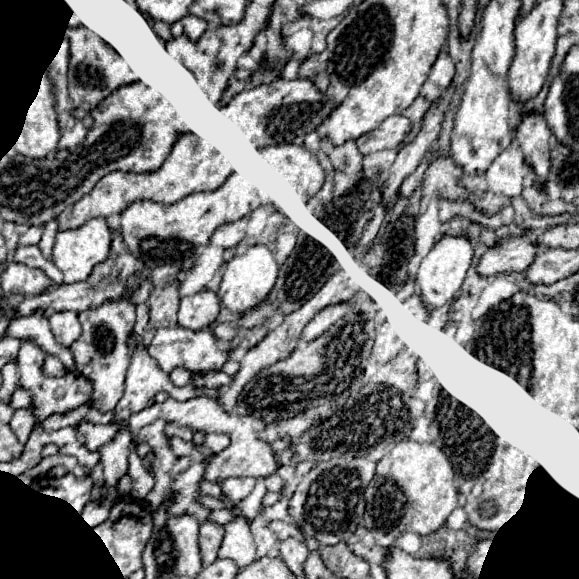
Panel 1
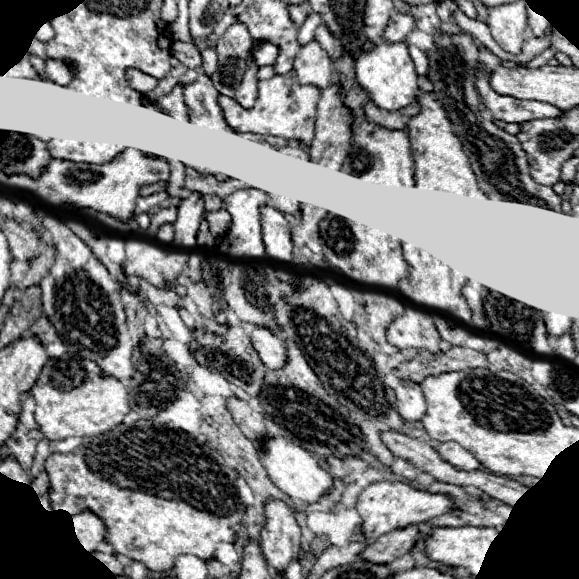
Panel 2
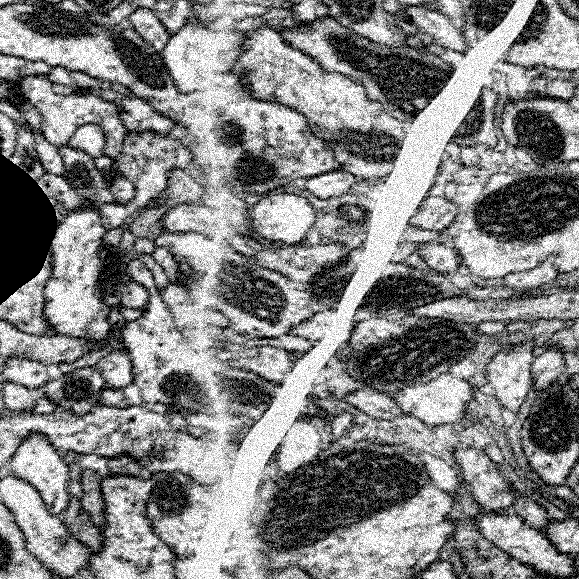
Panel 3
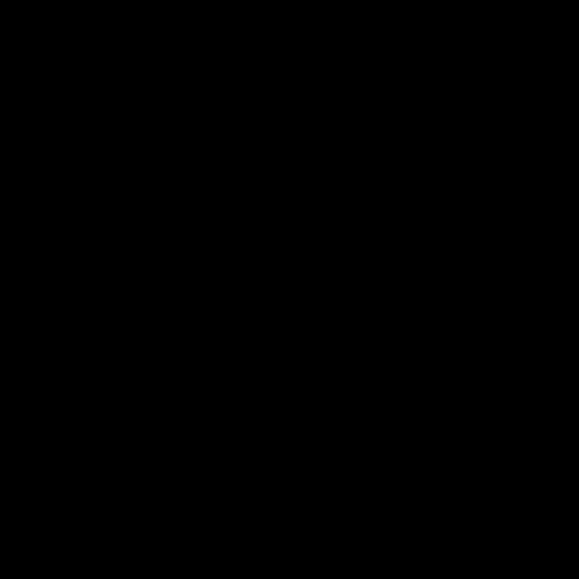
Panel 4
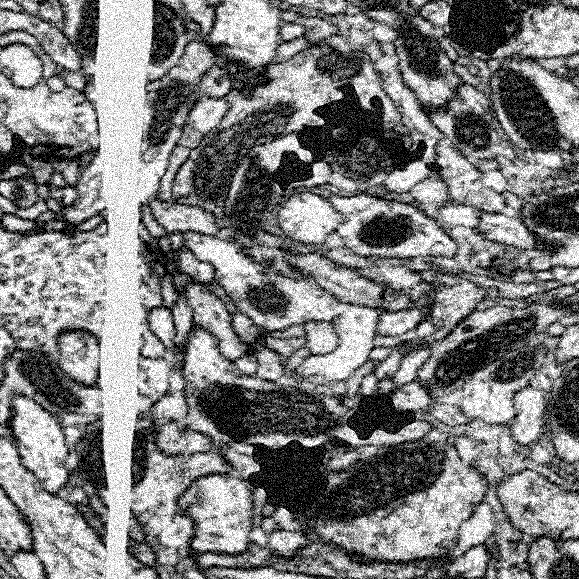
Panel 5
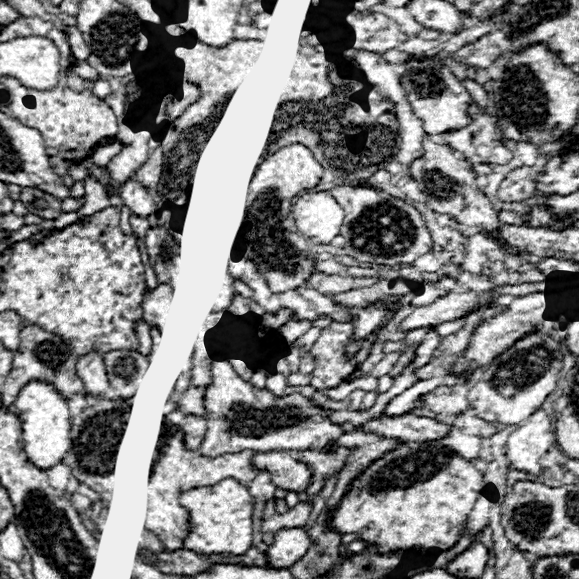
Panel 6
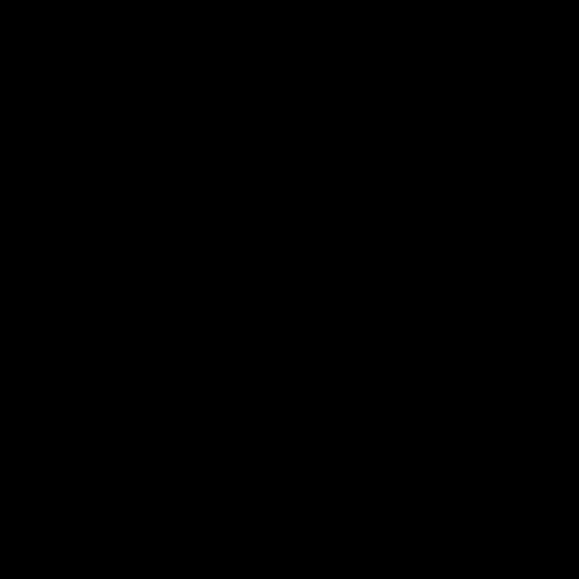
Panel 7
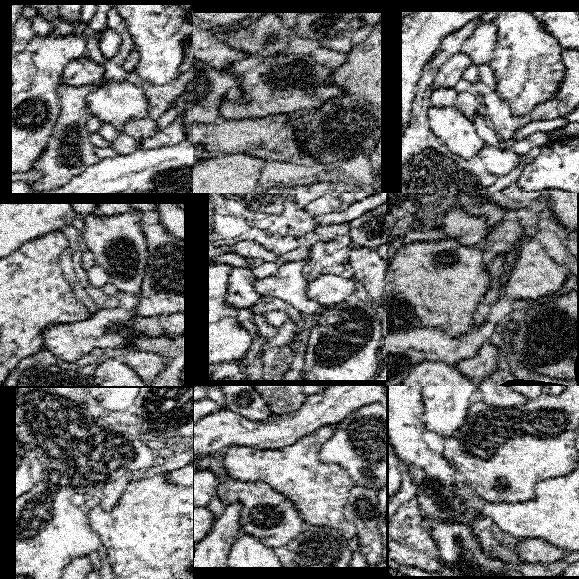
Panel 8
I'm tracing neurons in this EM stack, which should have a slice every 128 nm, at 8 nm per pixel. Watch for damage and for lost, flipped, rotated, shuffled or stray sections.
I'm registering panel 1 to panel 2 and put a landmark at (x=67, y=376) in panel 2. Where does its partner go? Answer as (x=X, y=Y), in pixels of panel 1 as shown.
(x=391, y=506)

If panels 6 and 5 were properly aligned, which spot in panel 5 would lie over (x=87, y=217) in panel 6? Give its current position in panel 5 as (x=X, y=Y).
(x=72, y=217)

